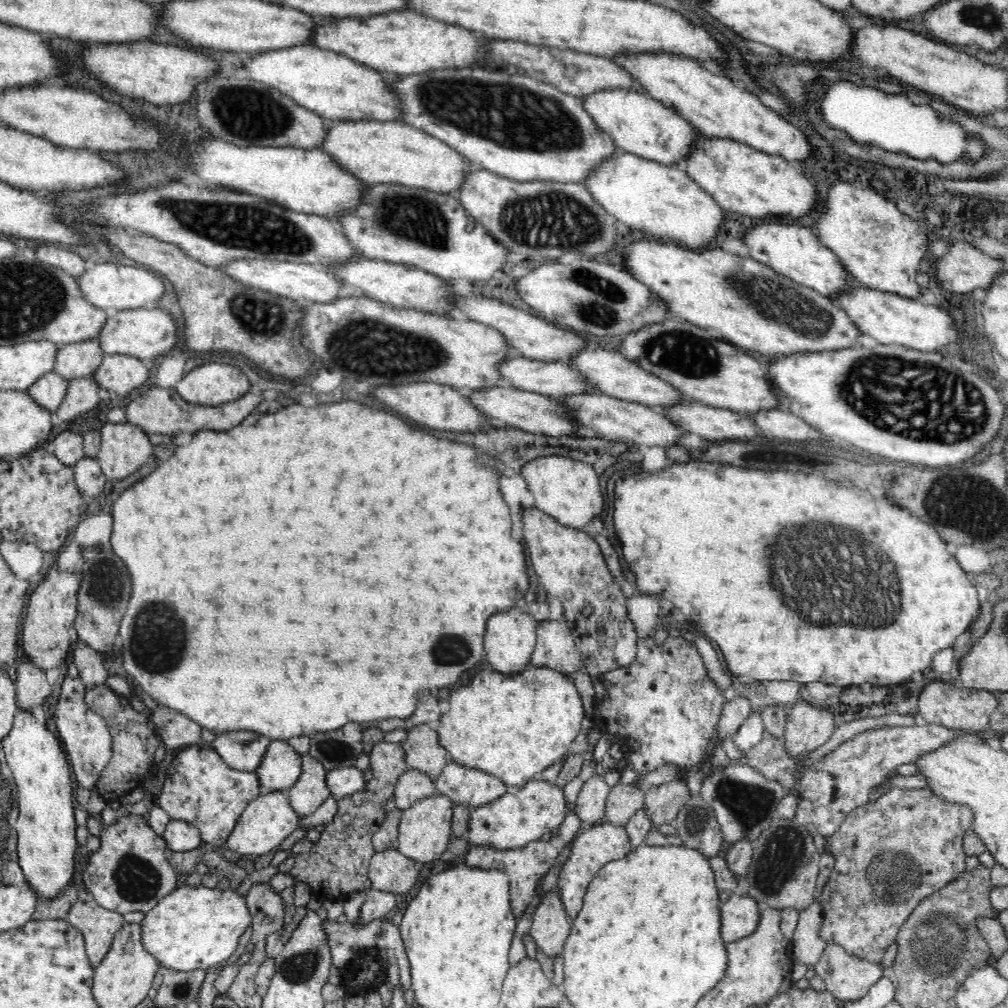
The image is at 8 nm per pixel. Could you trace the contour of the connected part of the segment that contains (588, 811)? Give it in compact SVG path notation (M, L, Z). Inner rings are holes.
M602 771L594 774L583 783L574 808L574 812L580 818L583 826L590 827L597 820L606 816L604 806L606 798L610 794L610 788L602 777Z

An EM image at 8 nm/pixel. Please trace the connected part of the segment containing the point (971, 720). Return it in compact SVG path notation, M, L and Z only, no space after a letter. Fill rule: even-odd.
M934 681L927 684L920 693L918 702L919 714L930 724L940 725L949 729L965 729L966 731L987 730L990 714L997 710L998 700L990 691L966 688L956 683Z

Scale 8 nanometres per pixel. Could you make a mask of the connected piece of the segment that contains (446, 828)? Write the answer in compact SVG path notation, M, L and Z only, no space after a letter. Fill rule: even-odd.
M436 794L415 802L410 808L404 809L400 826L398 826L398 841L394 846L408 859L417 864L431 863L440 857L448 846L452 836L450 826L452 822L452 810L454 805L448 796Z

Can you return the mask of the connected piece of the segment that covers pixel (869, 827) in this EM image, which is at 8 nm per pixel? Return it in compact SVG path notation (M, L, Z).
M892 787L875 802L854 808L827 838L826 849L835 856L835 865L819 898L823 910L821 937L827 943L839 944L850 956L880 964L886 946L895 942L903 922L918 902L966 870L968 856L963 840L972 821L974 813L970 807L948 803L926 788Z

